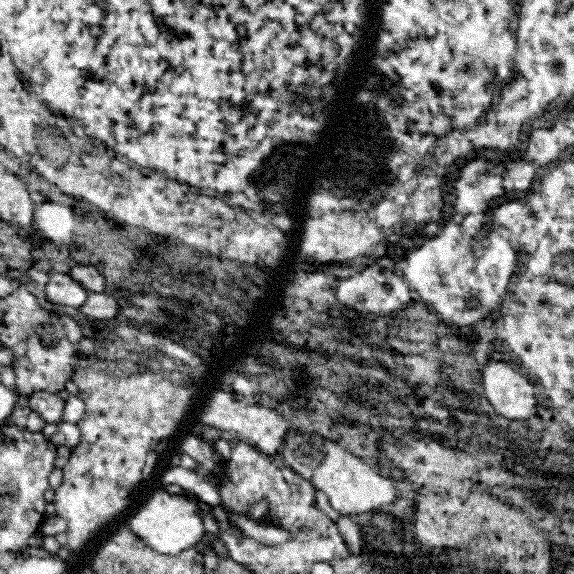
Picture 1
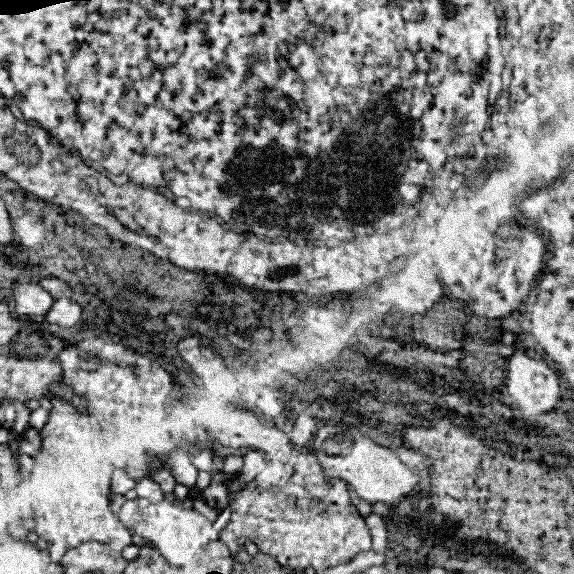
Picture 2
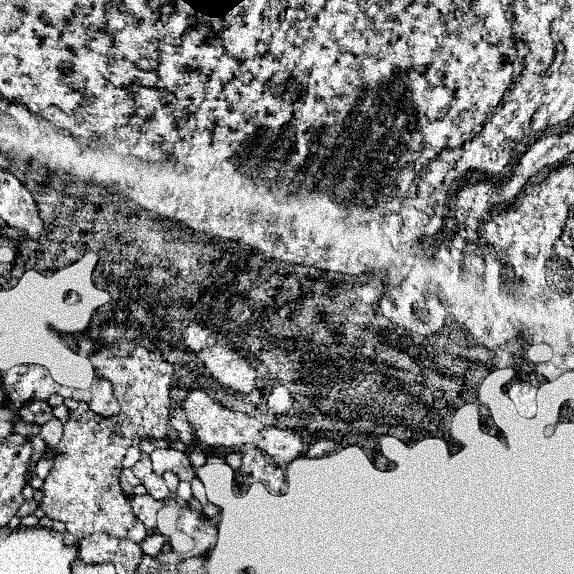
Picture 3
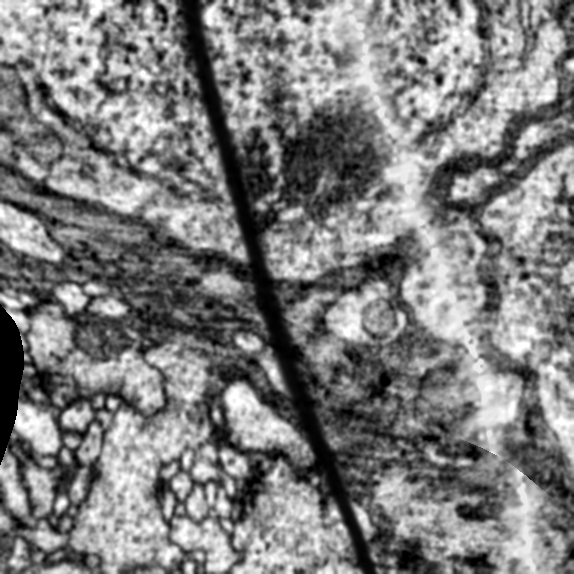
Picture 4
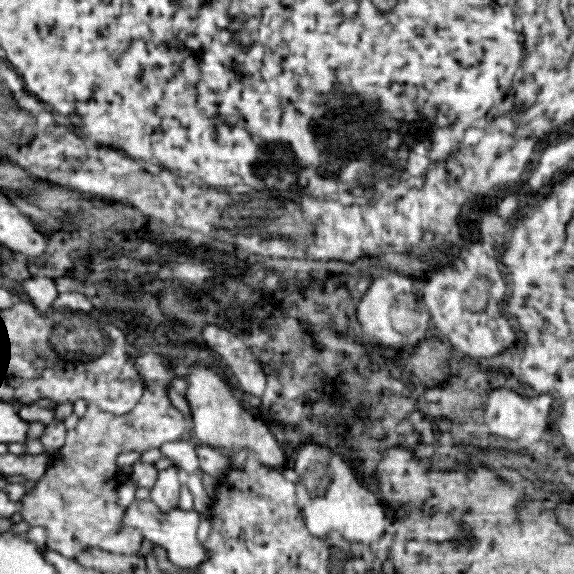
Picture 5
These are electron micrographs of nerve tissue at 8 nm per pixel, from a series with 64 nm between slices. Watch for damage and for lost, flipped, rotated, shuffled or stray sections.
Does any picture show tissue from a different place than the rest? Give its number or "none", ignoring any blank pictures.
none

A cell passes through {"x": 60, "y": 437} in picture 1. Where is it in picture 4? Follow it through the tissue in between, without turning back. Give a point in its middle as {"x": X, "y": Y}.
{"x": 89, "y": 453}

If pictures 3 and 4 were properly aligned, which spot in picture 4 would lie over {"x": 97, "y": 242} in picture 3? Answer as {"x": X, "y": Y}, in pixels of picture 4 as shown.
{"x": 121, "y": 266}

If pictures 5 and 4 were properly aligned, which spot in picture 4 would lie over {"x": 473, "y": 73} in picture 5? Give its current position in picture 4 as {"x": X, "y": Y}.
{"x": 440, "y": 73}

